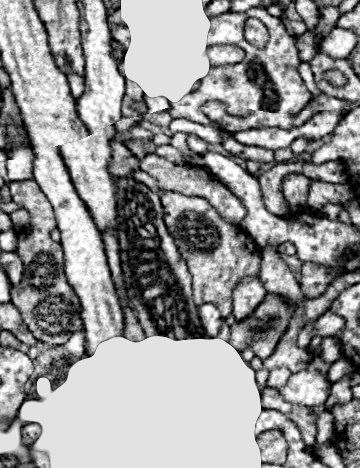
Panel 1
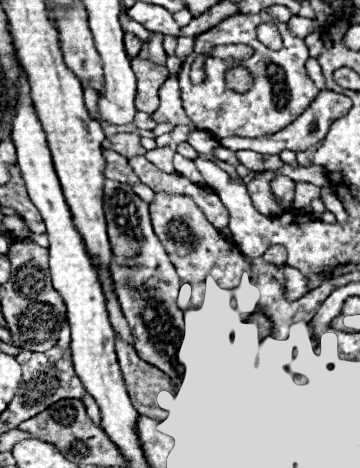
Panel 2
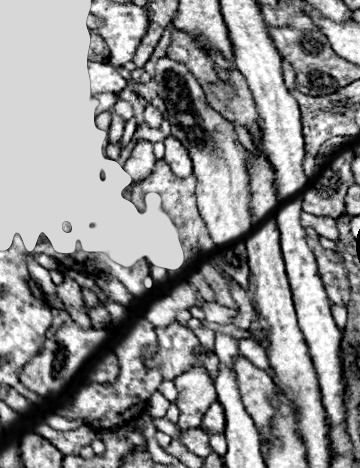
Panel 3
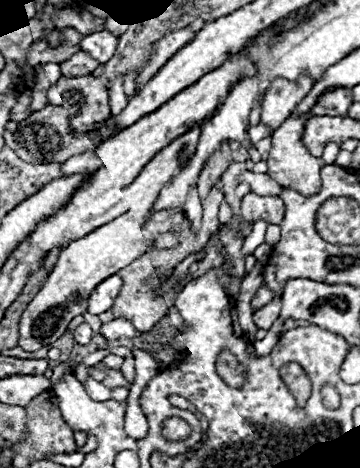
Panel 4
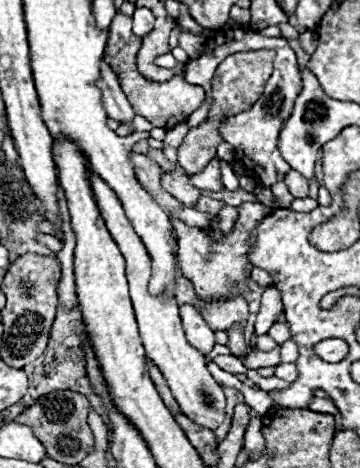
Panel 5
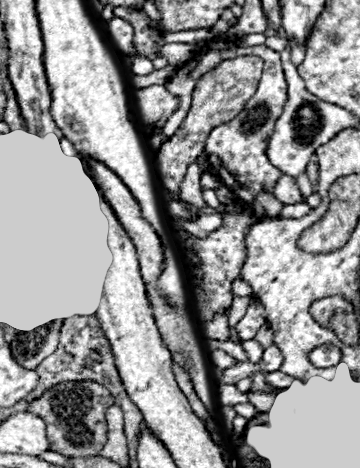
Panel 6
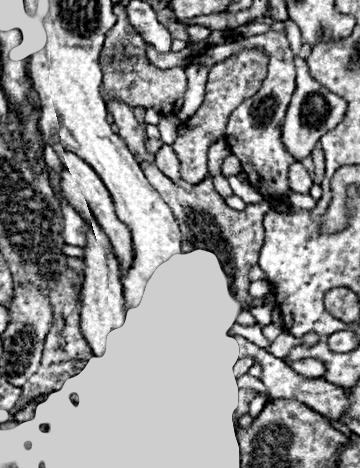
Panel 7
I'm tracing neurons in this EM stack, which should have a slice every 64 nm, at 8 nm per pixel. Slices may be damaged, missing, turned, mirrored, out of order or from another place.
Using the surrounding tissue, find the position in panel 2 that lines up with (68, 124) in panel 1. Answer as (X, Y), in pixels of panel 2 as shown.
(81, 121)

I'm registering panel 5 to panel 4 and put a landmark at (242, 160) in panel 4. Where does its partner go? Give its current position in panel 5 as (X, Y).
(145, 147)

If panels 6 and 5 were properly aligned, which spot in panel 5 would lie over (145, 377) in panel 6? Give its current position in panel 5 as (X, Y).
(127, 384)

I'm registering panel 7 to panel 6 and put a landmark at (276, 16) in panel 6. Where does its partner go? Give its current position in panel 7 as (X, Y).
(285, 2)

